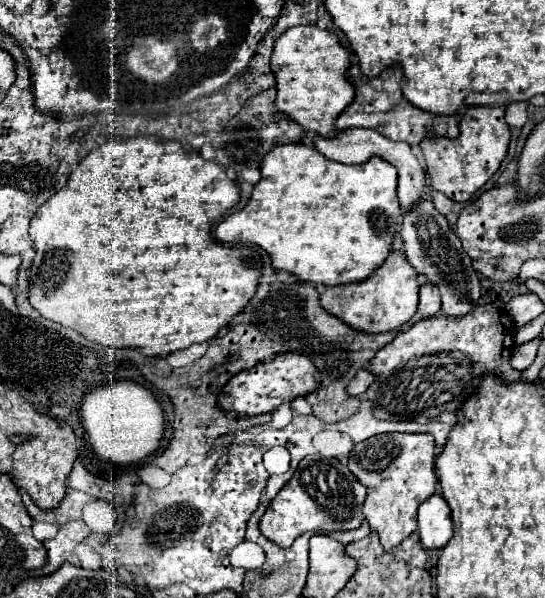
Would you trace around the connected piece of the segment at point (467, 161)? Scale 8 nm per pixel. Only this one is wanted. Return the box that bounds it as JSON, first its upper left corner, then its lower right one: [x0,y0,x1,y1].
[421,106,511,202]

